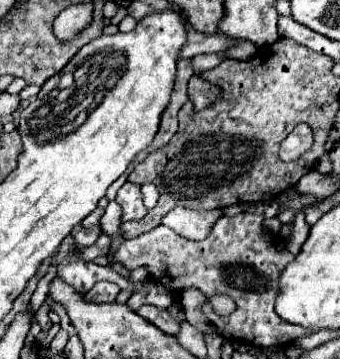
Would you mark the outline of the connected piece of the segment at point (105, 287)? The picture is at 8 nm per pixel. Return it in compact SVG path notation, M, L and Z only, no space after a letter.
M98 281L86 295L84 299L90 299L92 303L112 303L116 301L116 295L120 293L120 287L108 281Z

